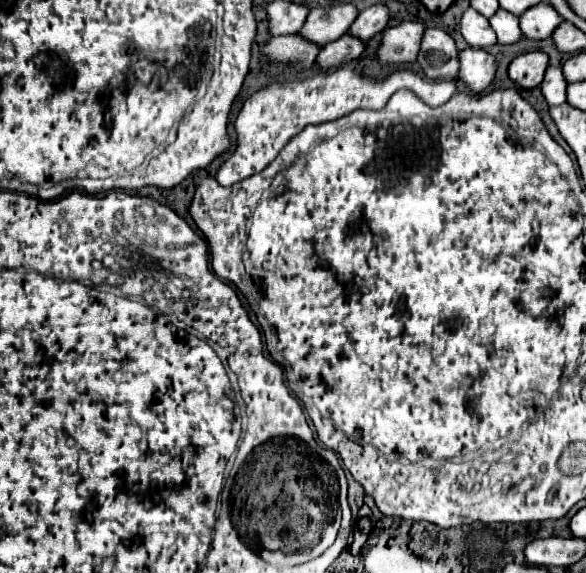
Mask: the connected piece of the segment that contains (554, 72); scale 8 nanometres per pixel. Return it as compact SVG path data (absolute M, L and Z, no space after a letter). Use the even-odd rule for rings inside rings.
M548 67L546 77L544 77L540 87L542 87L542 95L550 107L566 103L566 85L568 83L562 77L562 69L560 67Z

